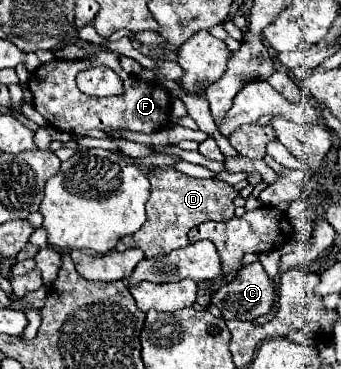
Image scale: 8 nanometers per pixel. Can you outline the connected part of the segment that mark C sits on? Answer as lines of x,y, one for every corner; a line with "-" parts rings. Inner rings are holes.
260,261
244,265
236,279
224,285
212,297
212,305
216,305
222,311
224,319
240,321
254,321
256,317
270,313
274,301
274,281
266,275

